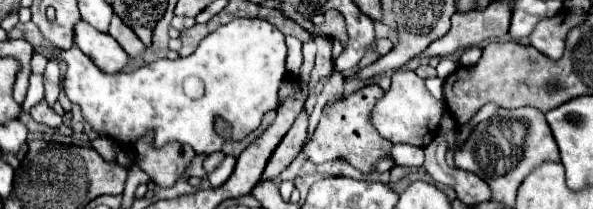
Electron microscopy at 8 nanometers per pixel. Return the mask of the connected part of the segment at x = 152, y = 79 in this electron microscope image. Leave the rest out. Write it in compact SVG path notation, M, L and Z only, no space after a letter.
M244 17L232 19L230 23L208 33L192 55L180 57L176 61L160 59L130 73L108 75L100 71L92 63L92 59L86 57L78 47L72 47L68 51L58 51L58 55L64 63L68 63L64 75L64 93L70 101L74 101L80 107L84 121L94 131L128 147L134 145L138 139L142 139L148 129L154 129L154 141L152 141L154 149L178 141L190 145L200 155L216 153L224 145L224 139L214 131L214 117L222 117L232 125L234 141L240 141L246 135L250 135L260 125L262 115L278 107L278 87L280 81L286 77L284 35L280 33L278 27L274 27L266 19L244 19Z

